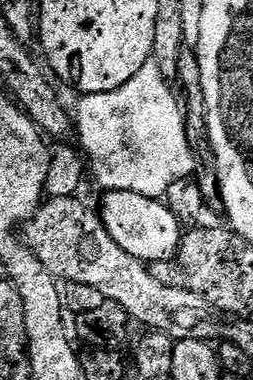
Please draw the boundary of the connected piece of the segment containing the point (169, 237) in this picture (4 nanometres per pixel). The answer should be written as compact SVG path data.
M111 190L105 197L100 208L101 220L111 234L112 240L124 252L146 264L173 259L177 255L178 248L182 245L184 226L179 215L170 211L165 201L123 190Z

